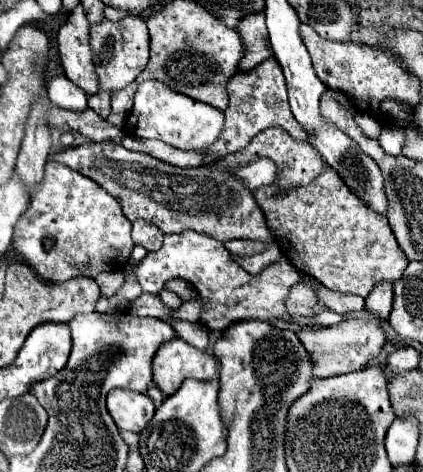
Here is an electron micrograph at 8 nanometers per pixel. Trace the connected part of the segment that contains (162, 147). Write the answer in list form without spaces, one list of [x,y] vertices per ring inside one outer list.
[[[128,136],[122,140],[122,146],[126,146],[132,152],[142,152],[148,154],[160,162],[172,164],[172,166],[200,166],[202,164],[202,154],[200,152],[184,152],[178,150],[170,144],[164,144],[160,140],[144,140],[144,138],[136,138],[136,136]]]

